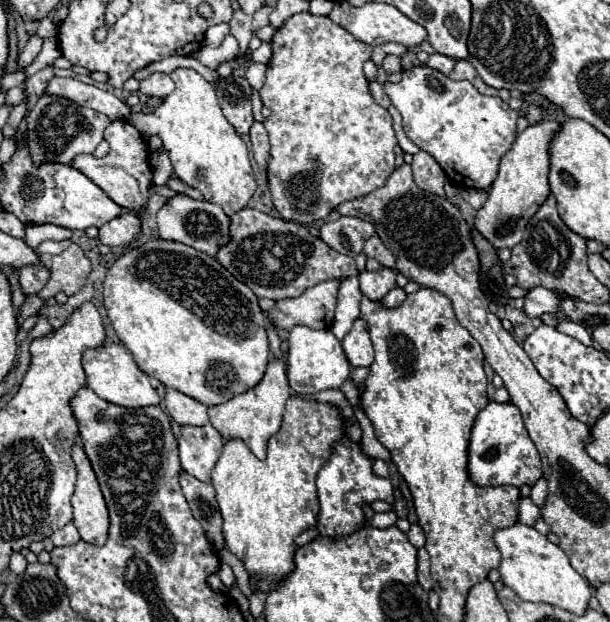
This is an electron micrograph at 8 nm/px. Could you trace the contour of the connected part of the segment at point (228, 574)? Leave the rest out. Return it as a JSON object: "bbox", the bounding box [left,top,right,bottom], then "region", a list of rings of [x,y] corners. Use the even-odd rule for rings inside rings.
{"bbox":[217,564,235,590],"region":[[[221,564],[221,566],[219,566],[219,570],[217,570],[217,574],[219,574],[219,578],[221,578],[221,582],[223,582],[225,590],[231,590],[231,588],[233,588],[233,584],[235,584],[235,574],[233,574],[231,566]]]}

